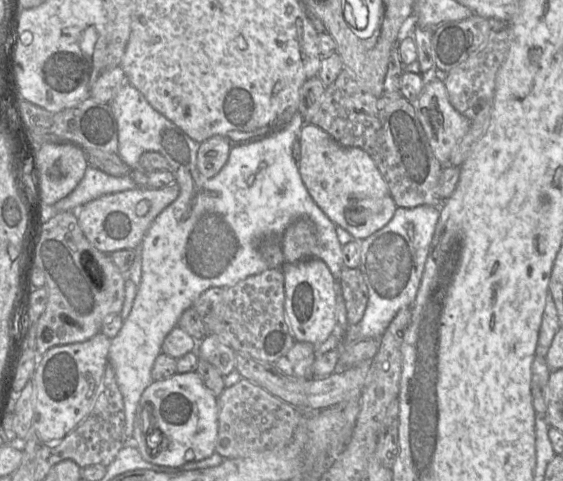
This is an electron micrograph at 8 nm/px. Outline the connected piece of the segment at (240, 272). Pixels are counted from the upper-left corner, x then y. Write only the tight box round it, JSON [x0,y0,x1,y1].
[108,82,344,441]

